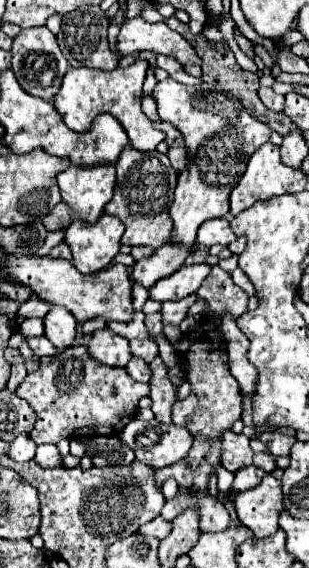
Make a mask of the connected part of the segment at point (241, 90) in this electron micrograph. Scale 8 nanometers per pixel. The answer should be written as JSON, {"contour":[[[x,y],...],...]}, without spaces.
{"contour":[[[170,17],[166,23],[168,23],[174,31],[178,31],[180,35],[184,35],[184,37],[194,45],[194,49],[198,51],[198,55],[202,57],[202,61],[204,61],[204,65],[202,65],[202,81],[204,81],[204,83],[208,83],[208,85],[212,85],[212,87],[216,87],[216,89],[222,89],[222,91],[226,91],[226,93],[232,93],[236,99],[242,101],[244,109],[246,109],[248,113],[252,113],[252,117],[258,117],[258,121],[266,123],[270,129],[278,131],[280,135],[286,135],[286,133],[290,131],[292,121],[290,121],[284,113],[276,113],[276,111],[270,111],[270,109],[264,107],[264,103],[258,99],[258,93],[256,93],[258,87],[260,87],[258,75],[256,75],[256,73],[250,73],[250,71],[244,71],[242,67],[238,67],[236,57],[234,57],[234,53],[230,51],[228,45],[210,43],[210,41],[206,41],[202,35],[192,35],[192,33],[188,33],[188,27],[186,27],[184,23],[180,23],[176,17]]]}

